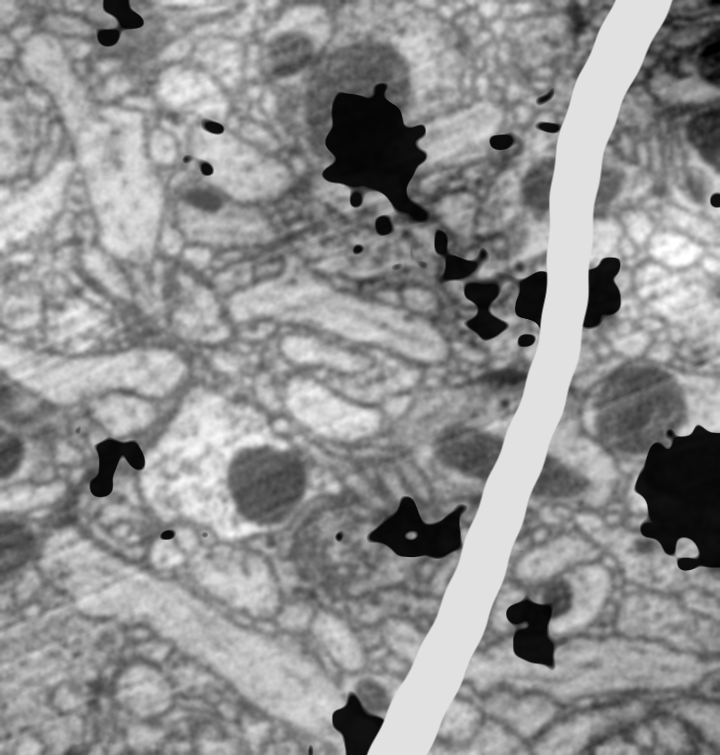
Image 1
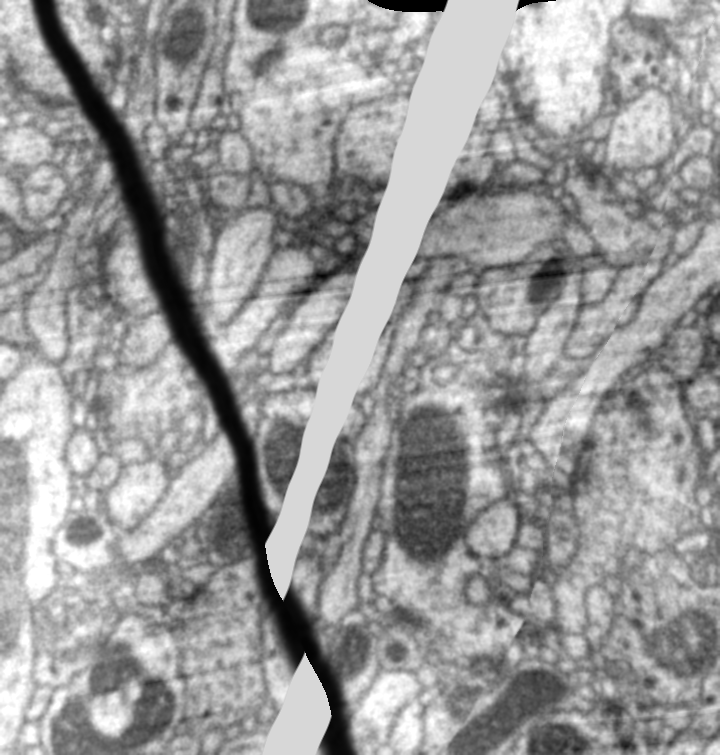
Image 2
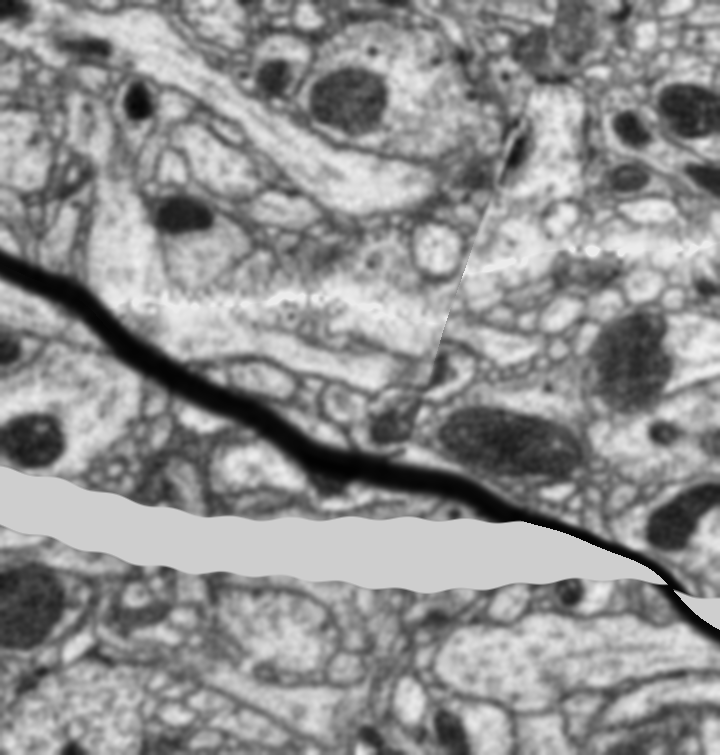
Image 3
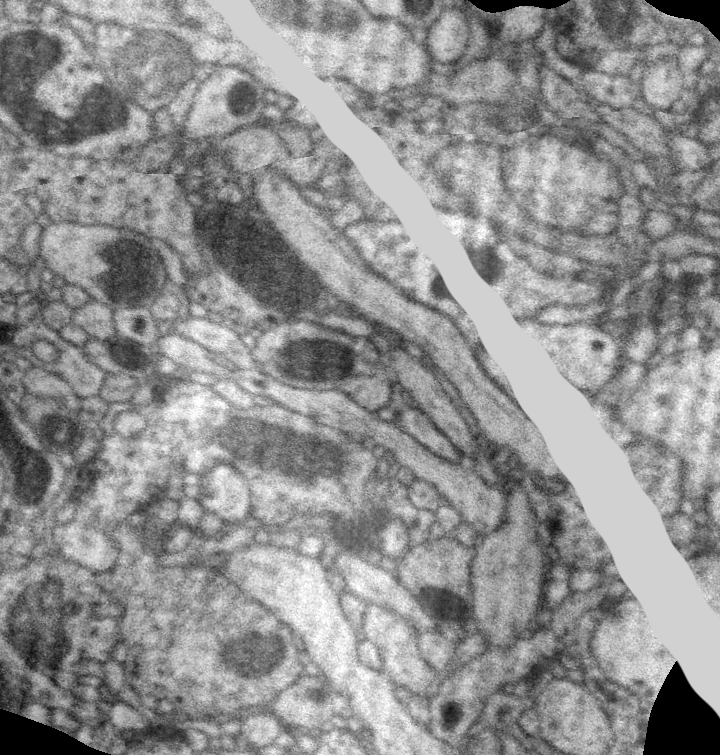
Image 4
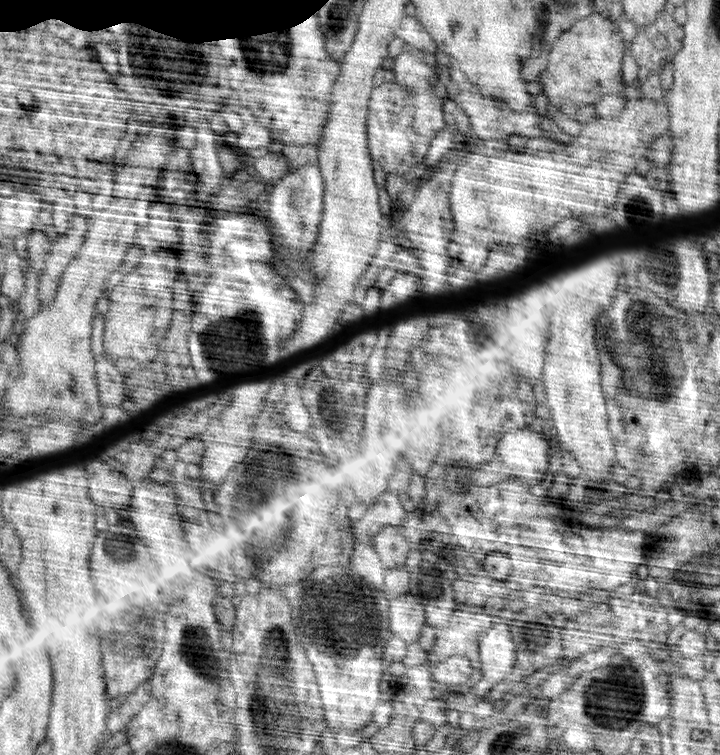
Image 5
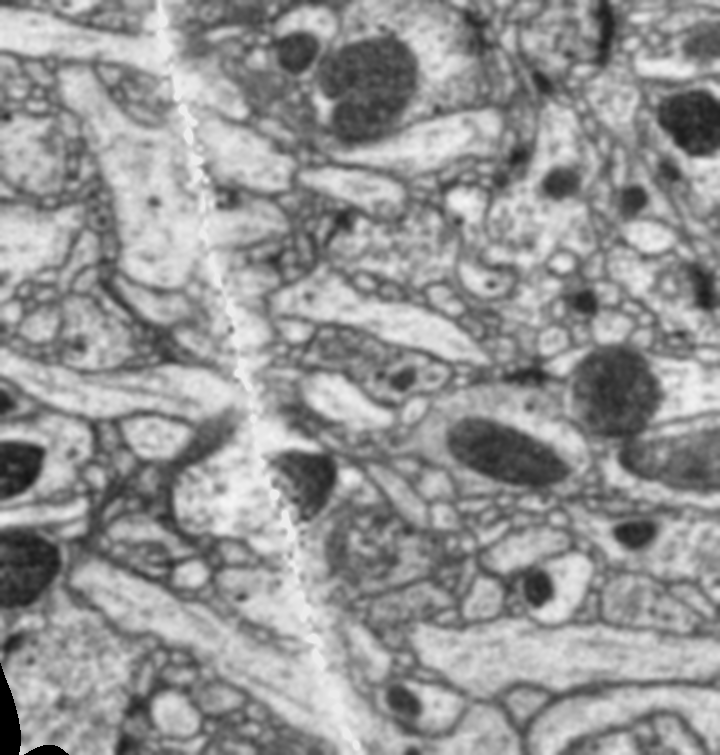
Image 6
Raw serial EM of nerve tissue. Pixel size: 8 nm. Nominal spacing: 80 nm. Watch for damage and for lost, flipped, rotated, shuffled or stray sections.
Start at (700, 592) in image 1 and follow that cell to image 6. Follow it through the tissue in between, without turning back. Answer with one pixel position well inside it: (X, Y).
(686, 592)

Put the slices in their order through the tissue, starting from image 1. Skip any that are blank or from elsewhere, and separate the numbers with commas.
1, 6, 5, 3, 4, 2

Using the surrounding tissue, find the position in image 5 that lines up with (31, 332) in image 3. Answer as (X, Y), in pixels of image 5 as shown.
(356, 41)

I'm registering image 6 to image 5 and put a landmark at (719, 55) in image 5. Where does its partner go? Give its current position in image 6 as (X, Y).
(26, 20)

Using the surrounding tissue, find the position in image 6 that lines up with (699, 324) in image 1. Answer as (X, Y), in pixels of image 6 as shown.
(673, 306)

